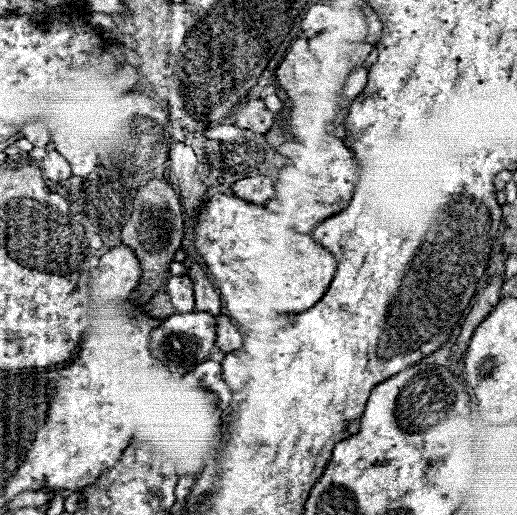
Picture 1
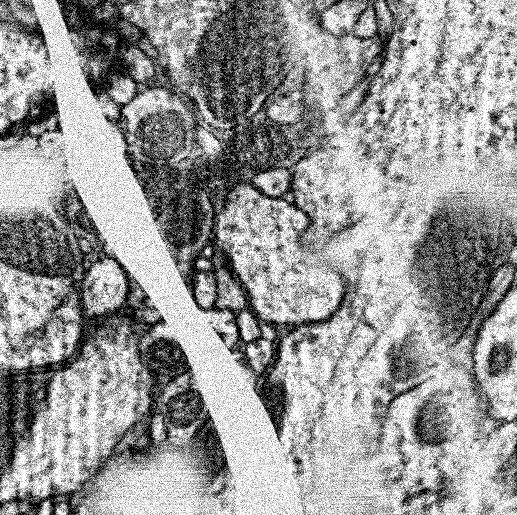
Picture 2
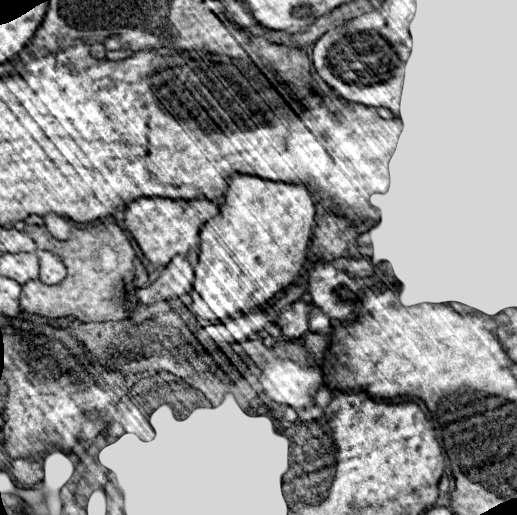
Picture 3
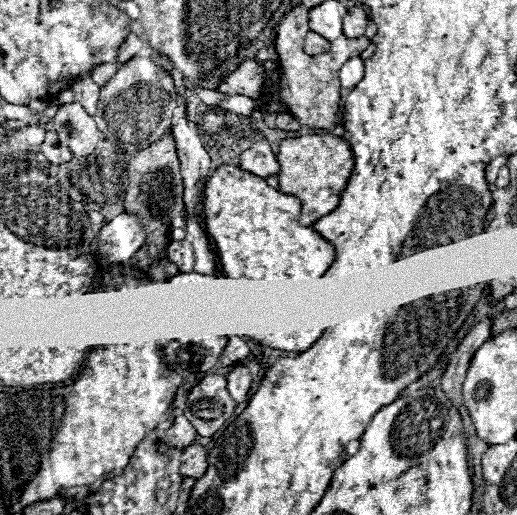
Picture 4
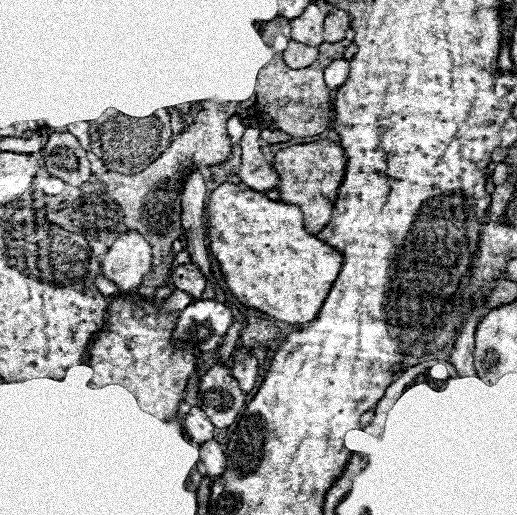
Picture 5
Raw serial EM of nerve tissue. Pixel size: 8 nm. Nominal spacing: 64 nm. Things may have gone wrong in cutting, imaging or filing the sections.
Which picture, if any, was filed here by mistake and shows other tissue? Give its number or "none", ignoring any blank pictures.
none

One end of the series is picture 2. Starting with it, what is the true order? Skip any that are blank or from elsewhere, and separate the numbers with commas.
2, 1, 4, 5, 3

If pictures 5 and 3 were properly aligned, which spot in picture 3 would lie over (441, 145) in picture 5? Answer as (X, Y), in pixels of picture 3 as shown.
(104, 109)

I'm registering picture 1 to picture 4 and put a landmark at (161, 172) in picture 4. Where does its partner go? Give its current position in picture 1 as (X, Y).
(161, 199)

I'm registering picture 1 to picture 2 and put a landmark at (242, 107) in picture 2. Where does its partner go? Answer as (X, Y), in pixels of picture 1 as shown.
(217, 116)

